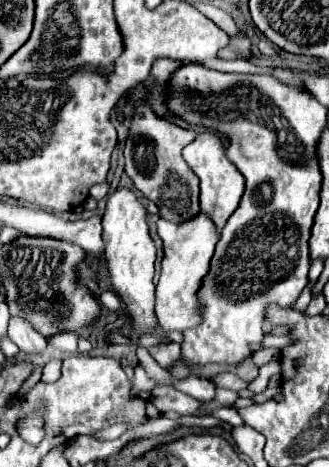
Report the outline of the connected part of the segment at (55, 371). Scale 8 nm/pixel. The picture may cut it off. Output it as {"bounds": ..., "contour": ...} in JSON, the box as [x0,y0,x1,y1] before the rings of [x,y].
{"bounds":[41,360,62,383],"contour":[[[57,360],[56,363],[48,363],[43,367],[41,381],[52,383],[57,381],[61,376],[62,362]]]}

